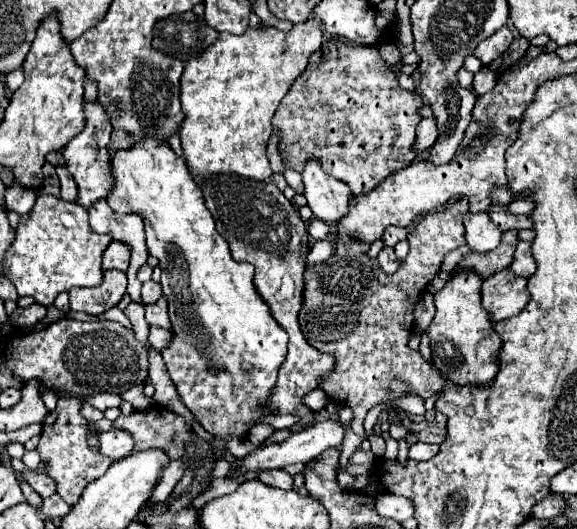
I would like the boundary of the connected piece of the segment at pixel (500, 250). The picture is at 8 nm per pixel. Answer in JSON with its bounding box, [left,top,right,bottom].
[455,230,517,280]

